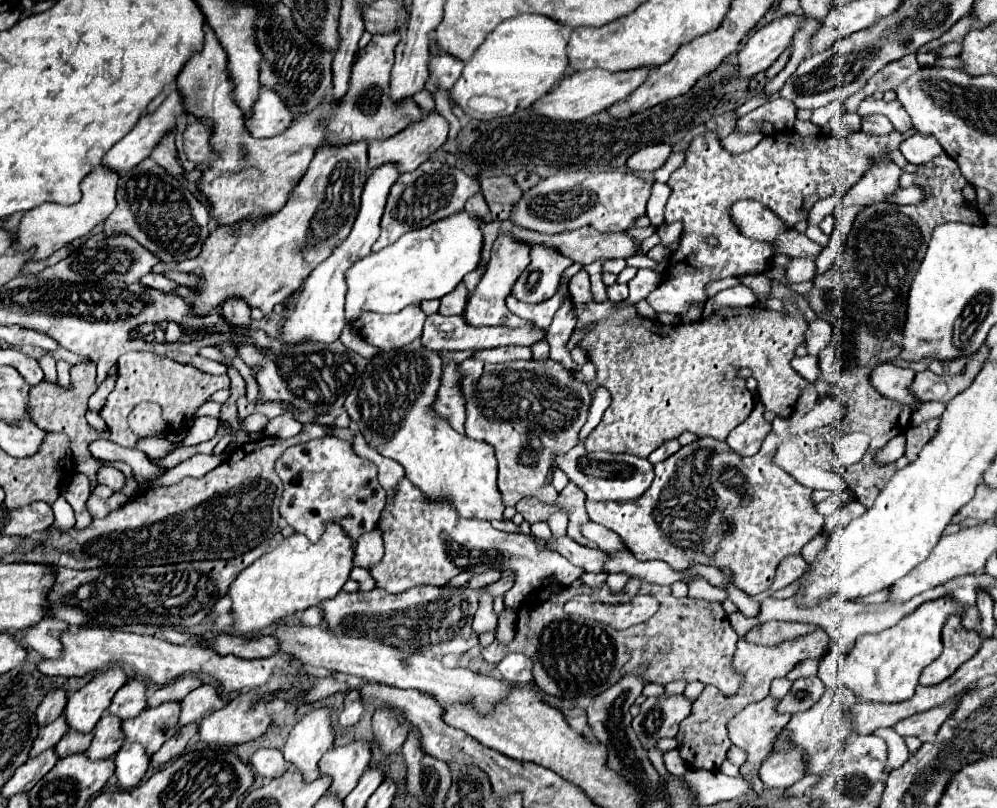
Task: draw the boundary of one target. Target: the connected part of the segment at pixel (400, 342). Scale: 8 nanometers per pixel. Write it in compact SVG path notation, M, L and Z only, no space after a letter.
M408 306L398 314L364 314L354 322L354 328L366 342L380 350L392 350L394 346L406 346L422 334L424 314L418 306Z

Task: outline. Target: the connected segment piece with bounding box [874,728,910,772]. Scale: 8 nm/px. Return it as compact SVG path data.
M892 728L890 730L878 730L874 732L876 736L882 736L886 746L888 746L888 762L884 766L884 772L890 772L890 770L896 770L902 766L902 762L908 760L910 752L904 744L904 738L900 734L896 734Z

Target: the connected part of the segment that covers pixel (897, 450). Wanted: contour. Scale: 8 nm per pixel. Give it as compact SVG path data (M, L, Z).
M900 434L900 436L894 436L882 450L876 450L874 458L876 462L882 462L882 464L896 462L904 454L904 448L906 448L906 436Z

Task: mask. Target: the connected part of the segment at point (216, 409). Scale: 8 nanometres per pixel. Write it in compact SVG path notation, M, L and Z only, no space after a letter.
M207 401L195 412L193 417L194 419L201 416L212 416L219 418L221 406L222 404L220 403Z

